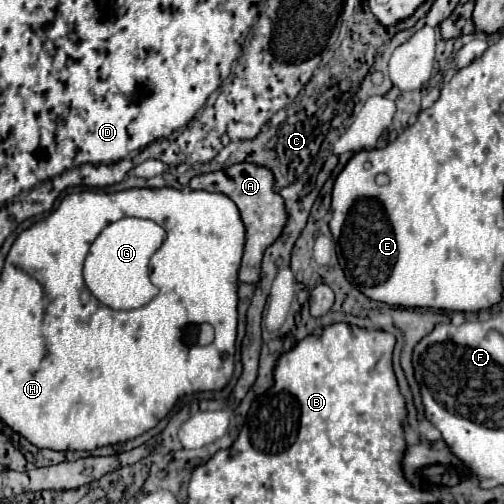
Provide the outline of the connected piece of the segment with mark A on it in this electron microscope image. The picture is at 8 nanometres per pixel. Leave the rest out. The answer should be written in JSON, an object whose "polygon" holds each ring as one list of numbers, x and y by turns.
{"polygon":[[241,162,241,164,233,164,225,170,195,176,195,178,191,178,189,188,221,192,237,204,237,208,241,212,241,220,245,224,245,252,243,252,243,260,241,260,241,268,239,268,239,280,247,282,247,284,255,284,259,280,263,252,269,244,273,244,279,238,279,234,285,226,285,220,287,220,283,198,273,188,273,174,263,166]]}

